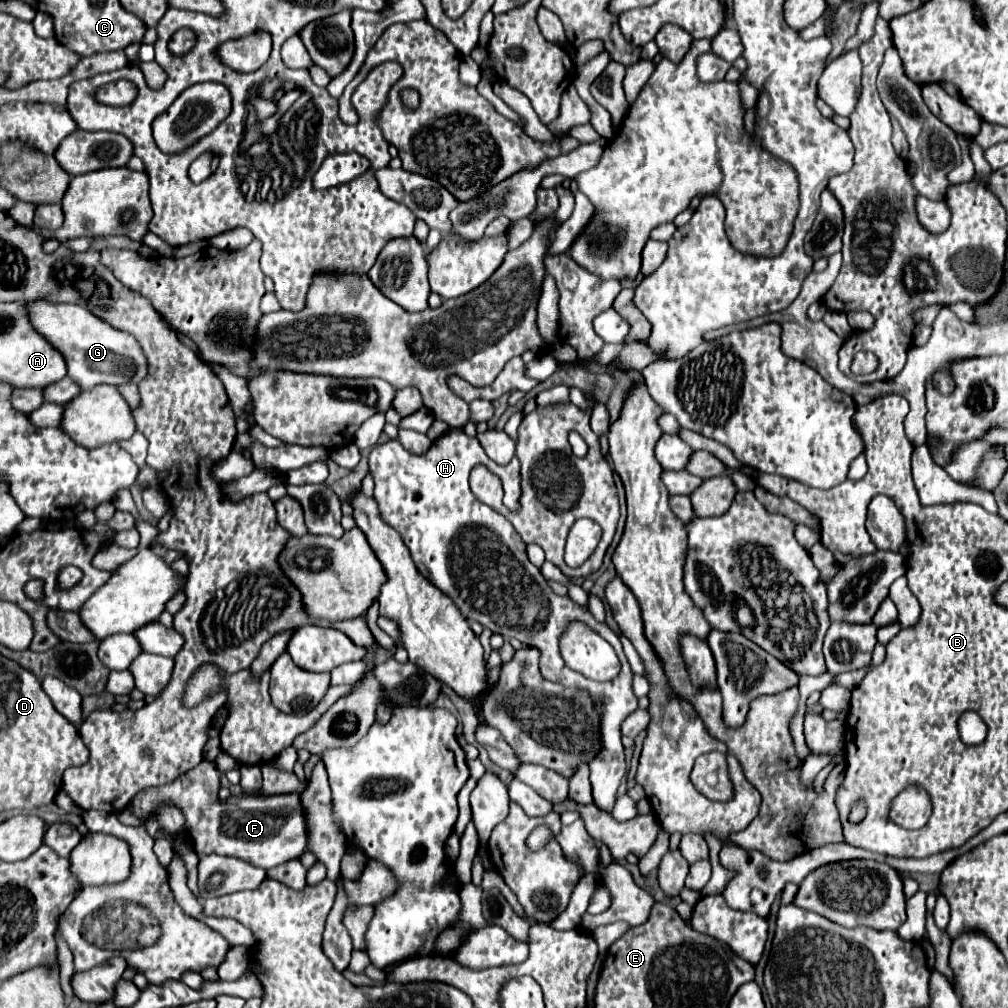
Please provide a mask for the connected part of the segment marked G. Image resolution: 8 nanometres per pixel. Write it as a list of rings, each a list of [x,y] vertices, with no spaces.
[[[36,300],[30,302],[28,308],[34,330],[52,342],[52,346],[60,348],[60,352],[64,352],[68,376],[76,380],[82,390],[92,390],[96,384],[138,384],[144,380],[144,376],[148,376],[148,360],[132,334],[104,324],[104,320],[76,304],[52,304],[46,300]]]

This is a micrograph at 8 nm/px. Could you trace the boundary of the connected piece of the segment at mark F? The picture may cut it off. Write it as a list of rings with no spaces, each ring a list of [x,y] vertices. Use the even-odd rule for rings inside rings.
[[[204,760],[192,772],[186,772],[172,783],[164,784],[164,788],[148,788],[148,792],[140,792],[140,796],[132,798],[132,804],[128,808],[138,818],[146,820],[152,810],[160,802],[176,802],[176,806],[182,808],[186,816],[186,832],[192,836],[192,844],[196,854],[220,854],[220,856],[234,856],[240,860],[250,862],[258,868],[274,868],[288,860],[300,858],[304,852],[308,852],[308,826],[304,824],[304,808],[300,808],[300,794],[280,794],[280,796],[250,796],[250,798],[228,798],[226,802],[218,800],[218,788],[220,788],[220,772],[214,762]]]

